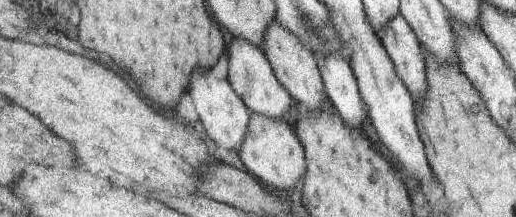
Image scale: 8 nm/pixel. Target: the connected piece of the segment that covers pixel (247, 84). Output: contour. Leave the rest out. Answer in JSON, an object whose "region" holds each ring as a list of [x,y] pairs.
{"region":[[[234,38],[228,57],[228,78],[252,113],[264,114],[268,118],[292,118],[295,113],[292,105],[293,96],[276,76],[264,47],[254,46],[244,38]]]}

